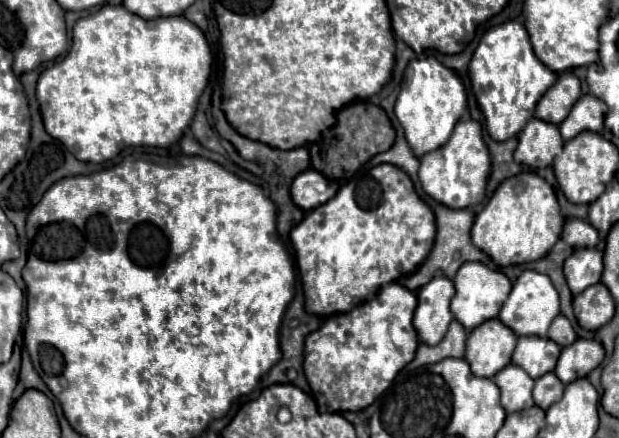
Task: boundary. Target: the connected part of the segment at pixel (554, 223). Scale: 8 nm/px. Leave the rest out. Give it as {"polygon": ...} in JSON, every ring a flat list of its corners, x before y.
{"polygon":[[522,171,504,179,472,225,472,243,492,257,496,265,518,265,544,257,560,237,564,217,558,199,542,177]]}

